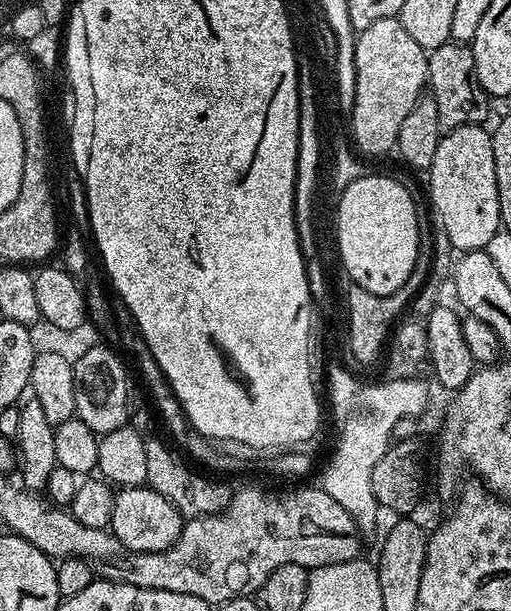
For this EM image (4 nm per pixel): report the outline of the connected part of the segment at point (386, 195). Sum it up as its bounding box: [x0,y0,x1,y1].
[337,177,423,295]

